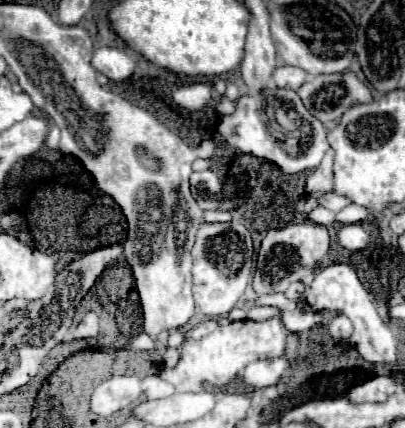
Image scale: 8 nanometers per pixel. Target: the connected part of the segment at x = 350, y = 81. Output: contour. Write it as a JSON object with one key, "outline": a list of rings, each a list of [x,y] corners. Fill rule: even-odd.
{"outline":[[[353,72],[321,74],[297,90],[305,108],[323,124],[339,120],[351,106],[373,100],[371,90]]]}

